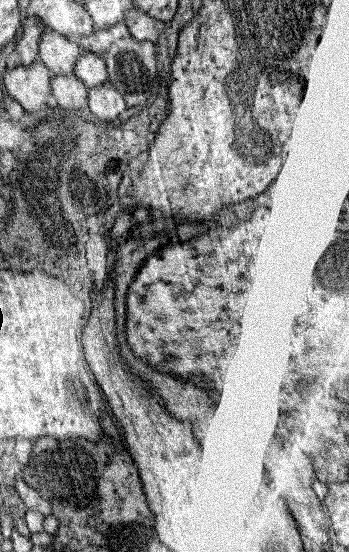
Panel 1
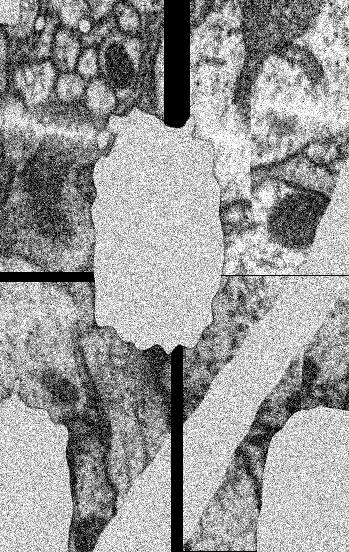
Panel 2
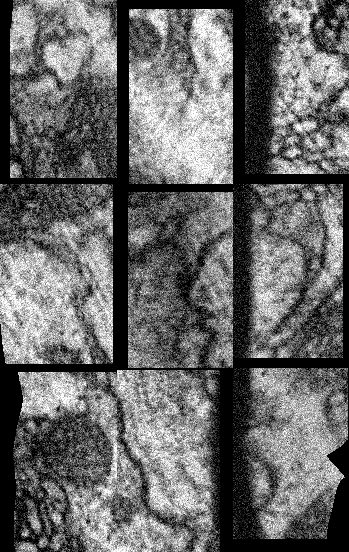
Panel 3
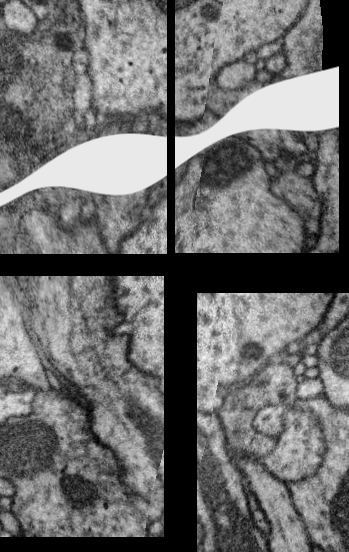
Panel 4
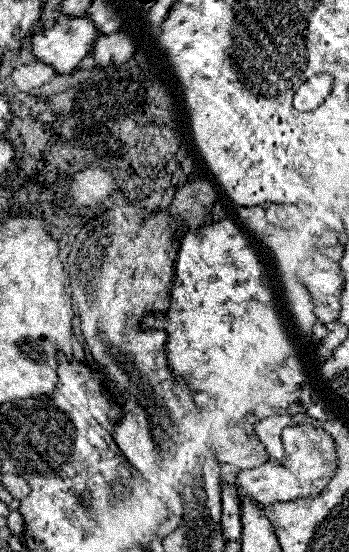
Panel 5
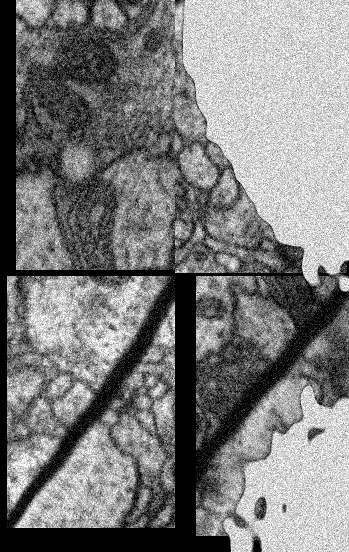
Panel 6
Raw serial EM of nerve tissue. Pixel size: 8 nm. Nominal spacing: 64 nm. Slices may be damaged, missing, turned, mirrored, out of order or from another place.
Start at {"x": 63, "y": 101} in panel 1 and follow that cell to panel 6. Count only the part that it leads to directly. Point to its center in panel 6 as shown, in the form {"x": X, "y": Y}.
{"x": 71, "y": 13}

